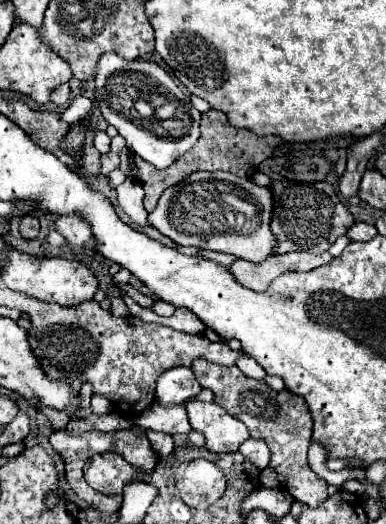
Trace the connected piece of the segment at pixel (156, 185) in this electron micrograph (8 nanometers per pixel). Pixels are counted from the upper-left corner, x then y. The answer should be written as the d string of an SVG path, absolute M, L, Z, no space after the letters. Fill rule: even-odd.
M210 109L208 115L206 115L206 113L202 115L202 135L200 135L198 143L192 147L192 151L188 151L184 157L180 157L180 159L178 159L174 165L170 165L168 169L156 171L156 169L152 169L152 165L148 165L142 157L136 157L136 155L134 155L134 165L136 165L136 169L138 169L138 181L140 181L140 185L142 185L144 191L146 191L144 209L146 209L148 213L152 213L154 207L156 207L156 203L158 203L158 199L160 199L160 195L164 193L164 189L168 189L168 187L184 181L190 173L200 171L200 169L202 169L202 171L204 171L204 169L208 169L208 171L218 171L218 169L222 169L222 171L230 171L230 173L234 173L234 175L238 175L238 177L248 177L248 179L252 179L252 175L254 175L254 171L258 169L258 165L260 165L264 159L272 157L272 153L274 153L280 145L282 145L282 139L280 139L280 137L258 137L258 135L254 135L254 132L250 130L234 129L230 123L226 123L224 113Z

